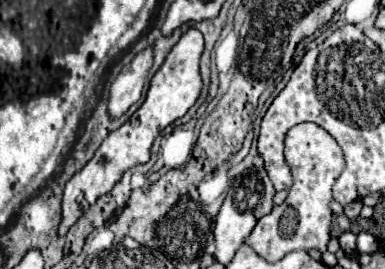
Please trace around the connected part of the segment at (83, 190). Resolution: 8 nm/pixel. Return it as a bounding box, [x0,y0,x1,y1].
[58,27,204,235]

